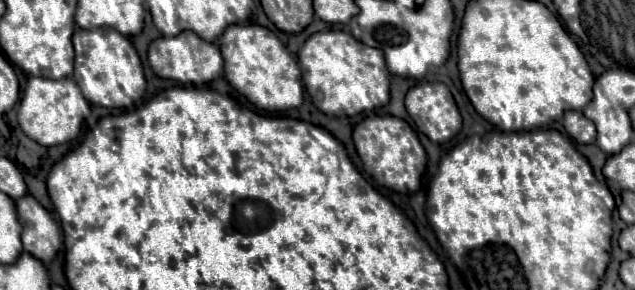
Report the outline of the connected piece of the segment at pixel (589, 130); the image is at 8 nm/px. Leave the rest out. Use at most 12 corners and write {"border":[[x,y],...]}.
{"border":[[581,110],[565,114],[567,134],[577,144],[595,142],[595,124]]}

